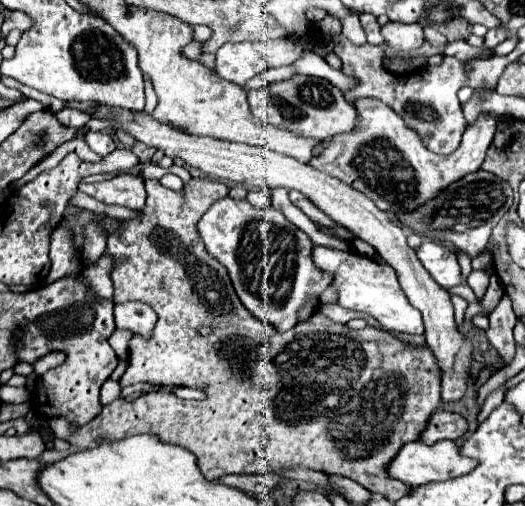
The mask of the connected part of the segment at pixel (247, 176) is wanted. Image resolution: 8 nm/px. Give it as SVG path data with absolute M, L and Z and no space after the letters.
M104 104L100 110L92 112L92 118L106 118L106 116L130 116L130 120L114 120L134 136L136 140L144 142L146 146L162 148L166 156L182 158L188 166L200 168L204 174L232 180L236 184L244 184L250 188L276 188L284 186L288 190L298 190L304 196L308 196L322 212L326 212L334 222L350 230L354 236L368 242L380 258L392 266L398 274L398 282L408 296L410 304L420 310L426 326L426 346L434 352L438 368L440 368L440 396L442 402L458 402L466 394L466 386L470 380L470 364L472 364L472 342L458 330L454 322L454 308L450 302L448 290L440 288L428 274L426 268L422 268L416 252L406 244L406 232L392 224L388 214L370 202L362 192L354 190L350 184L344 184L342 180L328 176L326 172L320 172L308 164L302 164L290 156L282 156L278 152L270 152L266 148L252 148L248 144L236 144L236 142L224 142L214 138L202 138L202 136L186 136L186 132L180 132L178 128L166 128L166 124L158 124L156 120L150 120L146 112L130 112L124 108L112 110Z

